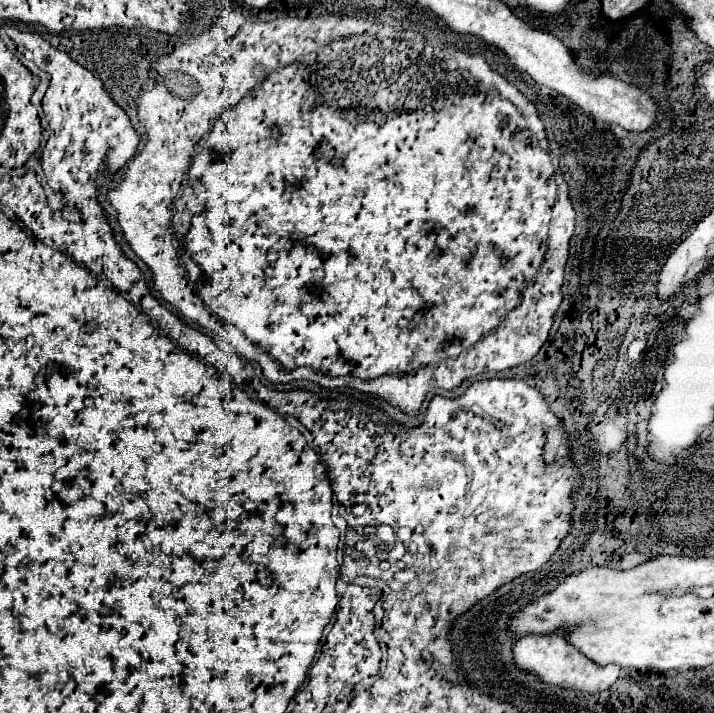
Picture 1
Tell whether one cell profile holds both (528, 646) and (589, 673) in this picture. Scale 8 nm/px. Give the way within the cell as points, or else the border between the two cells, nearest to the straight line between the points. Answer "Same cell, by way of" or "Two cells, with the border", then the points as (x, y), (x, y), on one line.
Same cell, by way of (557, 662), (574, 674)

